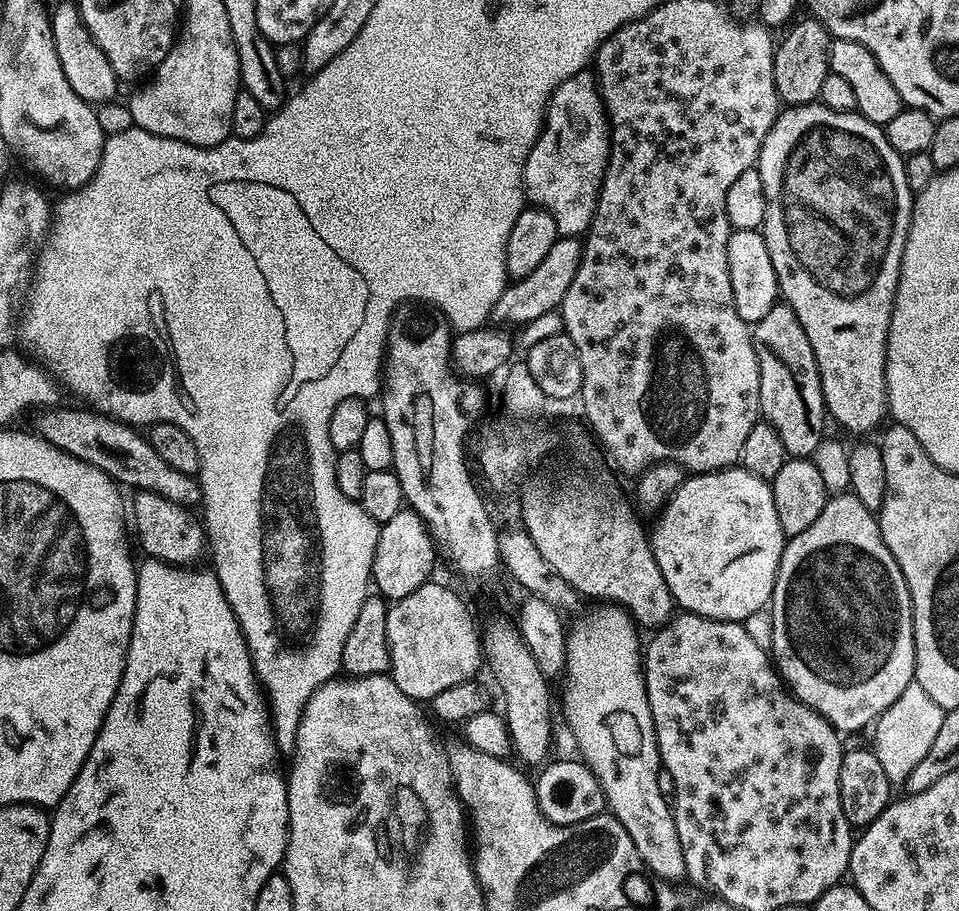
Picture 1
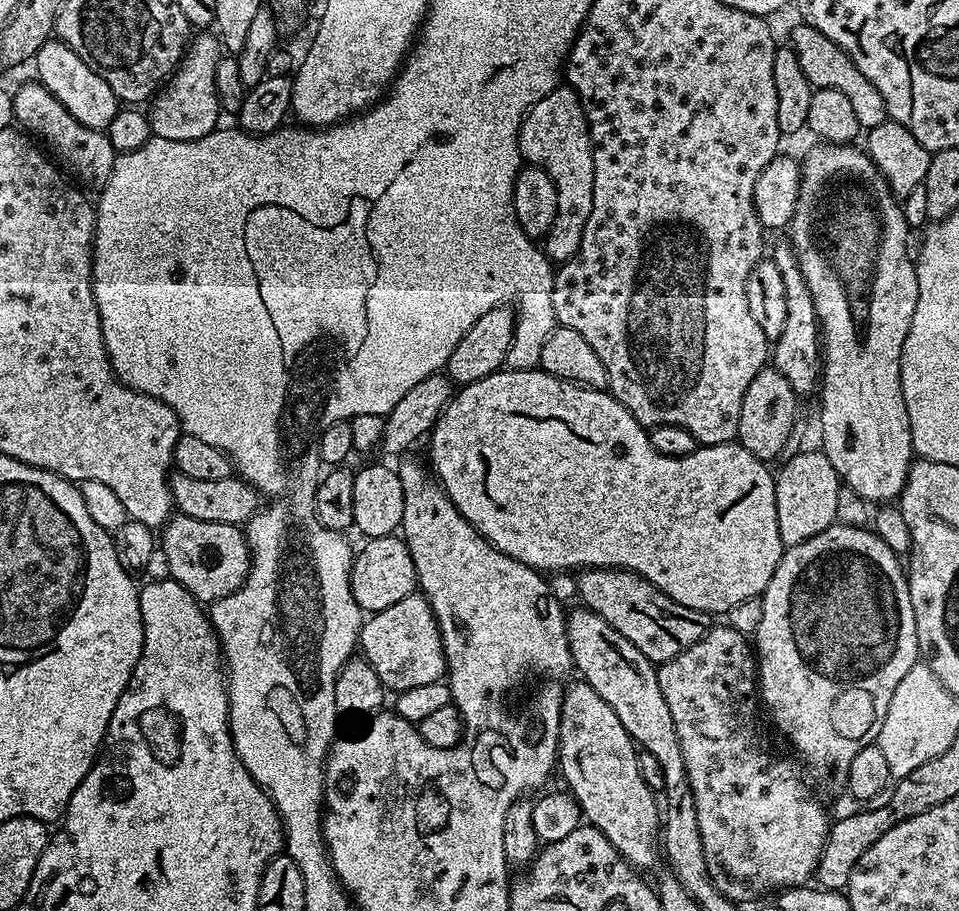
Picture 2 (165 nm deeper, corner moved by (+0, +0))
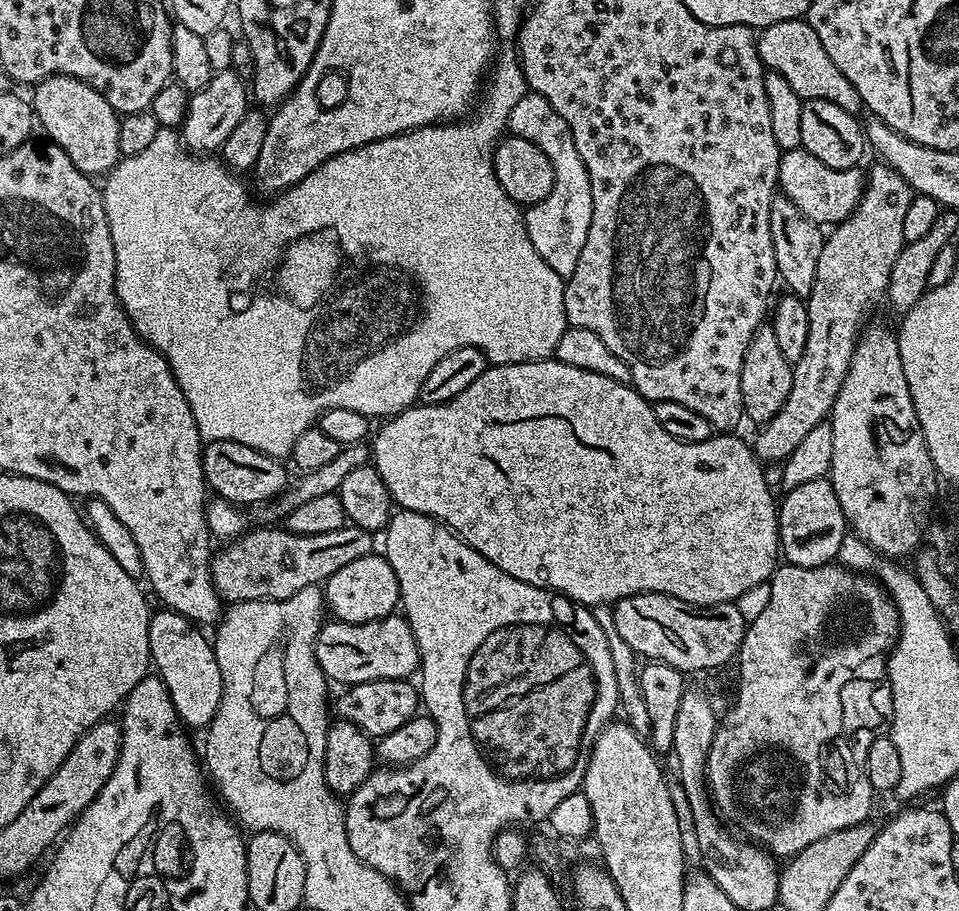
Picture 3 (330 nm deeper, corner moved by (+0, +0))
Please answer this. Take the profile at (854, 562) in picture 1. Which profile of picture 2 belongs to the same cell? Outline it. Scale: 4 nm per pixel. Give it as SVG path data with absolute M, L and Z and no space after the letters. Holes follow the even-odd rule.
M839 522L832 524L822 534L814 534L814 538L806 538L806 542L789 544L780 555L778 566L762 593L764 613L754 633L754 648L758 653L758 700L768 711L772 724L792 743L792 748L804 759L803 767L812 771L811 779L816 779L815 787L821 793L841 792L848 787L848 767L854 762L854 754L862 750L862 746L875 744L880 739L882 722L890 710L890 698L894 698L894 690L898 690L898 682L910 674L910 670L918 662L920 647L918 634L914 626L914 606L910 606L910 590L905 565L901 557L882 538L878 538L871 527L855 528Z

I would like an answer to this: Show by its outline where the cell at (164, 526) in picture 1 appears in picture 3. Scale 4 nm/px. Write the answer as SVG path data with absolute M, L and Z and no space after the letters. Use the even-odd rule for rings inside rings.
M256 526L243 536L225 543L224 548L213 555L212 581L217 594L228 602L241 600L288 600L298 590L323 585L342 566L354 562L354 558L373 555L373 533L355 526L330 530L330 534L299 536L277 526Z

